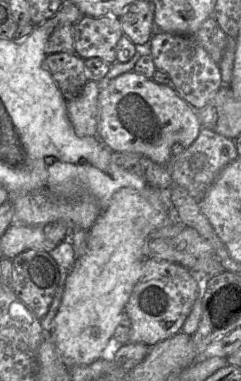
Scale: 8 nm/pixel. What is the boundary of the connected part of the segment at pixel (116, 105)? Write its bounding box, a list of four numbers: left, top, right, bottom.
[98,72,202,165]

